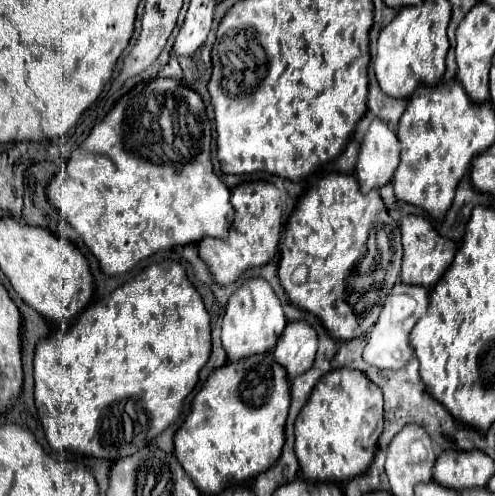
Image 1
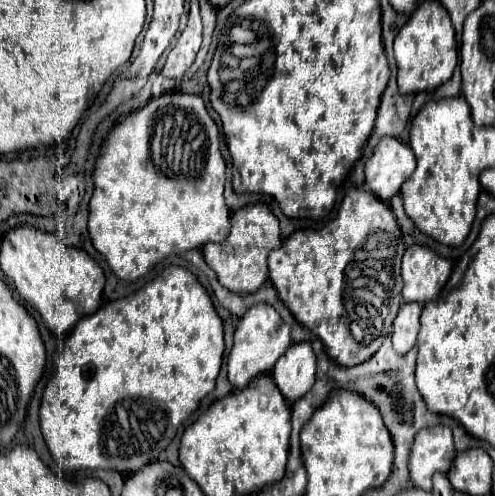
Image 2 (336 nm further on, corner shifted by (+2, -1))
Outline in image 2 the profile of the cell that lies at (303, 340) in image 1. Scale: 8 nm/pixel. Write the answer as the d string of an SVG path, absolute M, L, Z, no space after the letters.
M294 342L278 358L272 376L278 380L280 392L288 402L304 396L314 382L316 374L316 354L308 342Z

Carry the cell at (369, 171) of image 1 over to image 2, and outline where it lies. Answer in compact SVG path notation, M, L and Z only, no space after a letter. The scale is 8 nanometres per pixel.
M382 138L364 166L368 188L382 200L390 202L400 192L402 182L414 172L416 158L412 148L398 138Z

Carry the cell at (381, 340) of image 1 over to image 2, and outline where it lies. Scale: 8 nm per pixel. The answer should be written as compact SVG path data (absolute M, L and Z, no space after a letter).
M404 302L392 324L392 346L398 354L406 354L416 344L416 334L420 330L422 306L418 302Z

